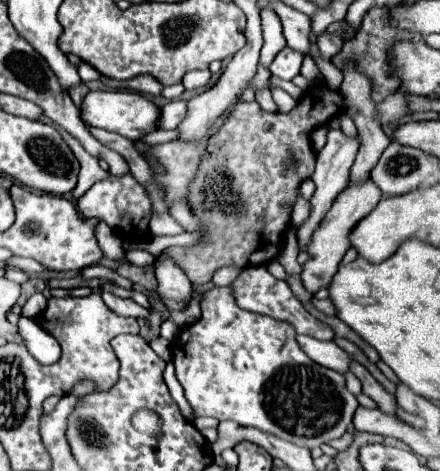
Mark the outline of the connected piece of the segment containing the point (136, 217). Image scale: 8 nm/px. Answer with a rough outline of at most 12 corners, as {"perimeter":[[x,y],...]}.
{"perimeter":[[108,176],[78,200],[122,238],[148,234],[152,204],[132,178]]}

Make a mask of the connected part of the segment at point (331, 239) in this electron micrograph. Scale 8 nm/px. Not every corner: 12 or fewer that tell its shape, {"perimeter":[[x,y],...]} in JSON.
{"perimeter":[[368,178],[344,190],[306,248],[302,284],[328,286],[352,228],[382,192]]}

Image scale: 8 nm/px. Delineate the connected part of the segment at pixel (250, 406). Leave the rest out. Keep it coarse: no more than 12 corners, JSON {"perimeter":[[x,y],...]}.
{"perimeter":[[204,292],[172,342],[194,414],[304,448],[358,400],[290,324]]}

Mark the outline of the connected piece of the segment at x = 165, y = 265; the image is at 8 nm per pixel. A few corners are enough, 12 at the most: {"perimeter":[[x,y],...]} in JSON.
{"perimeter":[[166,252],[156,258],[158,296],[188,300],[192,284]]}

